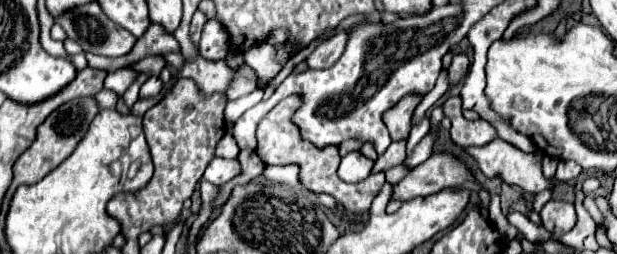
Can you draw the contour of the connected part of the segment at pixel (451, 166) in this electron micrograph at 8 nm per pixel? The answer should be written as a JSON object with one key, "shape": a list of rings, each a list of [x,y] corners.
{"shape":[[[434,154],[424,164],[412,168],[398,184],[392,188],[392,200],[410,200],[418,196],[430,196],[444,188],[460,186],[464,182],[474,182],[470,170],[464,162],[450,154]]]}

